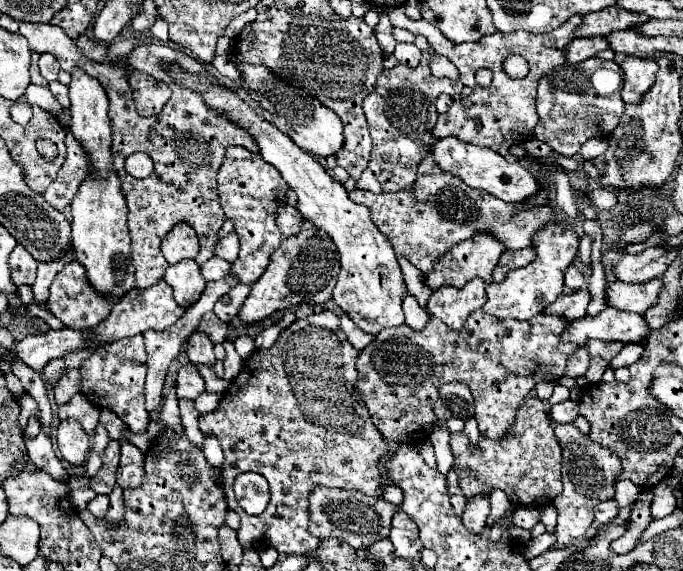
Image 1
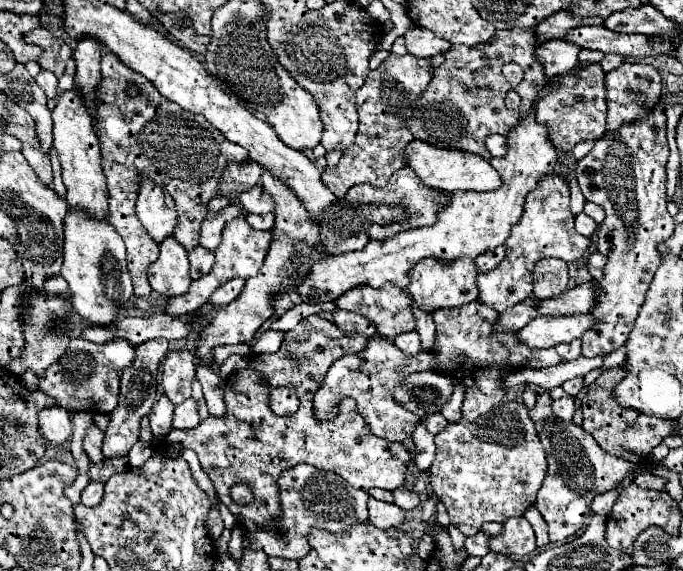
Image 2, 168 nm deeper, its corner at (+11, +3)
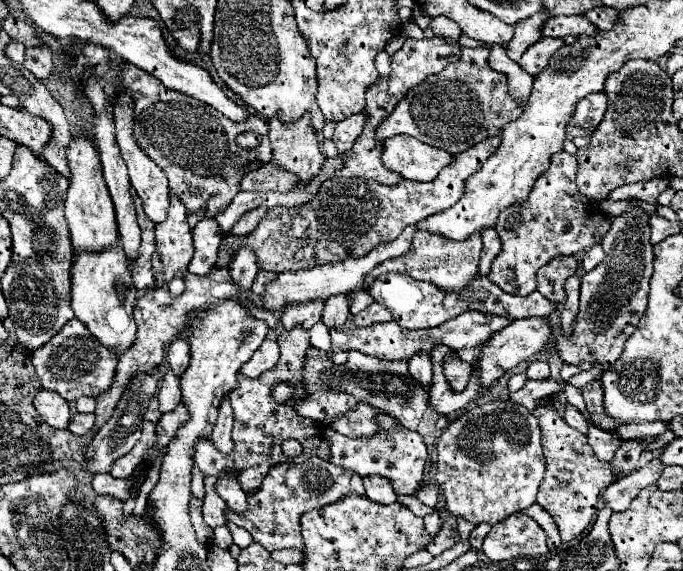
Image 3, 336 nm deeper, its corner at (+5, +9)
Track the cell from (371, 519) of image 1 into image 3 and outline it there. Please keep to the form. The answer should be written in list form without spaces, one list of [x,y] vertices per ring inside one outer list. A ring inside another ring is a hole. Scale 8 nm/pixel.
[[[310,457],[300,465],[294,463],[280,463],[274,465],[268,475],[264,477],[262,487],[248,495],[248,511],[234,513],[232,509],[226,511],[226,517],[234,521],[238,527],[244,527],[256,543],[260,543],[268,551],[276,549],[300,549],[302,551],[302,533],[300,533],[300,515],[312,511],[314,507],[324,507],[326,503],[336,503],[346,495],[366,495],[362,487],[362,477],[350,469],[338,467],[330,461]]]

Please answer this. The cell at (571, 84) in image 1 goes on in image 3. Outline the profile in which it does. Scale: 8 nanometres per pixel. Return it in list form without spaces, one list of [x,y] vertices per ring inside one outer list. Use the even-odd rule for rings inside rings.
[[[606,91],[600,93],[590,93],[584,99],[578,101],[576,111],[566,127],[566,135],[590,135],[598,123],[602,121],[602,115],[606,113],[608,107],[608,99],[606,99]]]

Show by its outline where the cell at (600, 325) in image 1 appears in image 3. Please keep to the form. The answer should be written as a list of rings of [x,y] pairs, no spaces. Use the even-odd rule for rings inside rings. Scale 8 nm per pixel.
[[[548,317],[546,319],[516,319],[508,327],[504,327],[502,331],[494,333],[492,339],[486,343],[486,347],[482,349],[482,357],[476,365],[480,369],[482,385],[490,387],[496,379],[500,379],[506,371],[516,367],[520,361],[534,357],[538,351],[544,349],[550,335],[552,335],[552,325],[550,325]]]

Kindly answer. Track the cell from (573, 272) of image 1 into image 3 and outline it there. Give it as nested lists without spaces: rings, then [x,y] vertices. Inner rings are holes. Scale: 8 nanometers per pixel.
[[[560,255],[554,257],[538,271],[538,291],[550,299],[552,303],[560,303],[564,299],[564,283],[578,269],[576,257]]]

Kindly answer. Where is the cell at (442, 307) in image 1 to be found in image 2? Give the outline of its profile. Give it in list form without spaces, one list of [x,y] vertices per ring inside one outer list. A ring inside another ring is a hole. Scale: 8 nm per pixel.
[[[424,257],[408,271],[408,277],[410,277],[408,289],[414,295],[414,301],[422,311],[434,313],[436,309],[460,307],[460,305],[476,301],[478,299],[476,275],[478,275],[478,269],[474,261],[468,257],[454,259],[454,261],[444,261],[438,257]]]

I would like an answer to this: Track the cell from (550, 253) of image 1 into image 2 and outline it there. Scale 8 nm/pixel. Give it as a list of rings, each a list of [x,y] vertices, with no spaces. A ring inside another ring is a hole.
[[[556,171],[540,177],[536,189],[532,189],[524,203],[524,213],[520,221],[512,227],[510,237],[506,239],[506,257],[504,261],[484,273],[478,275],[478,299],[500,311],[518,305],[520,301],[532,297],[532,269],[536,261],[546,258],[556,258],[572,263],[578,260],[592,245],[592,239],[576,233],[574,229],[574,217],[570,213],[570,191],[568,191],[568,179]]]

